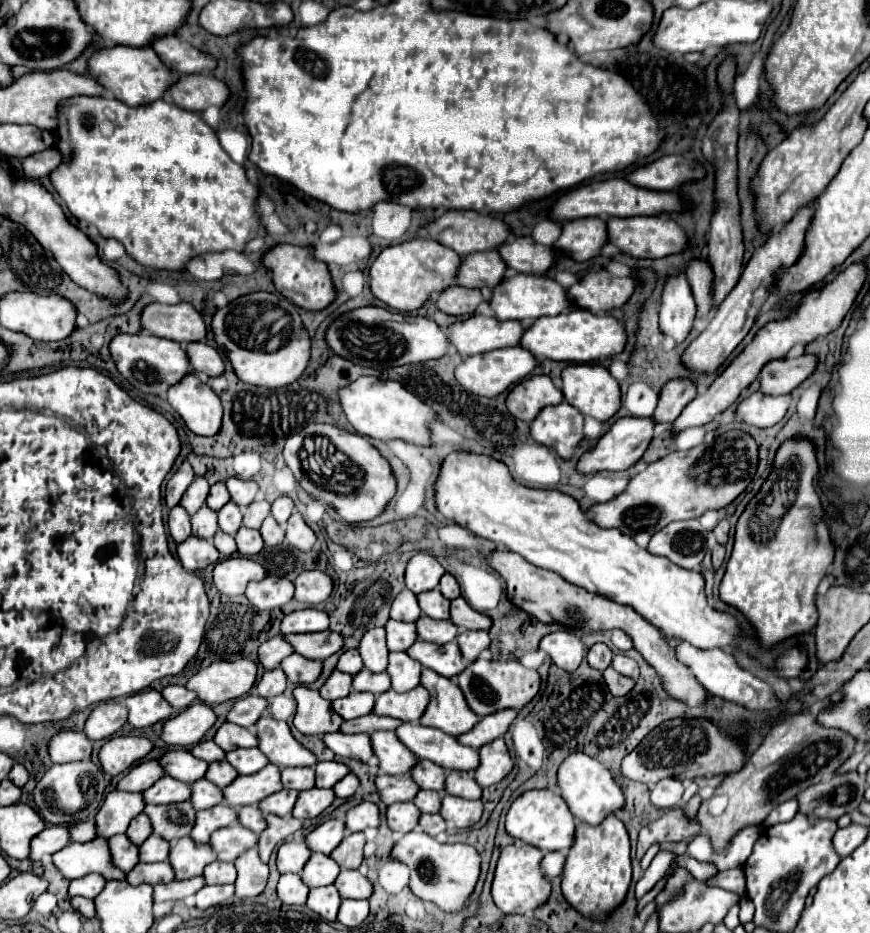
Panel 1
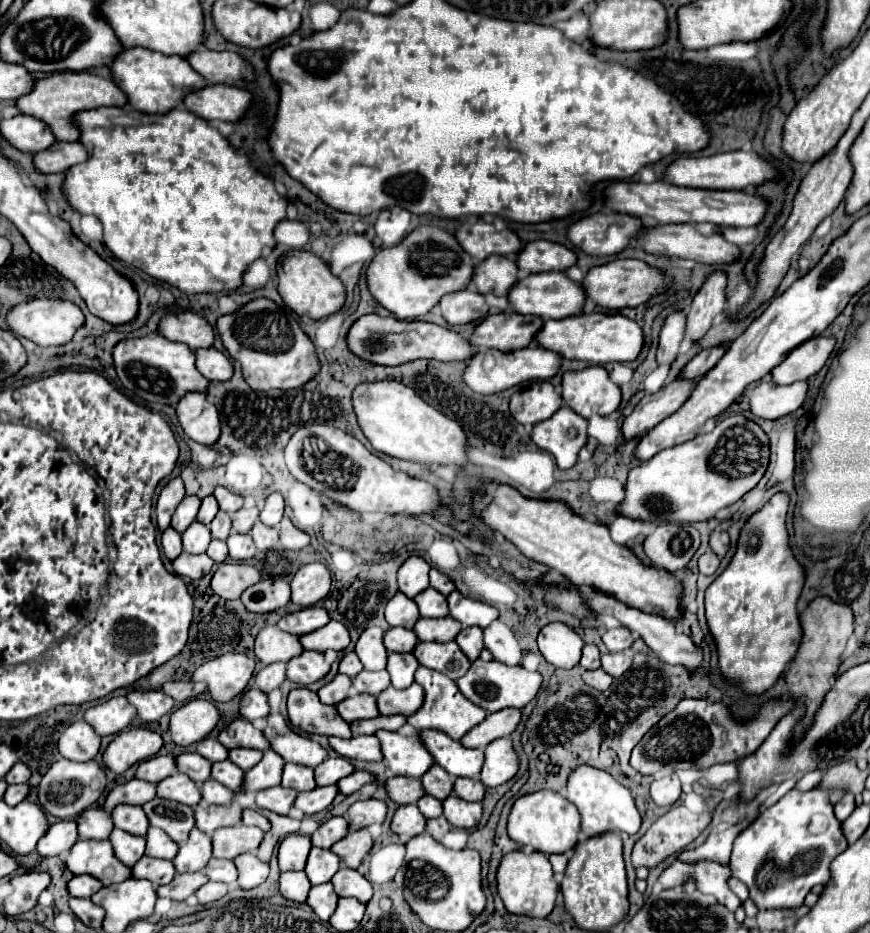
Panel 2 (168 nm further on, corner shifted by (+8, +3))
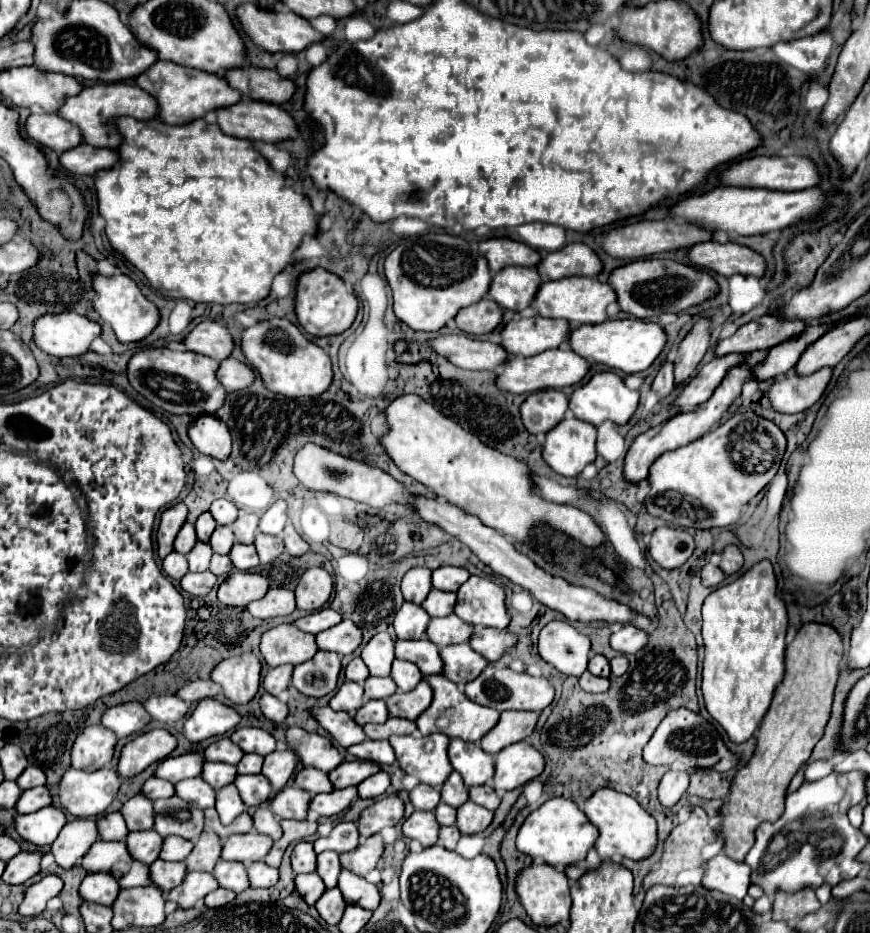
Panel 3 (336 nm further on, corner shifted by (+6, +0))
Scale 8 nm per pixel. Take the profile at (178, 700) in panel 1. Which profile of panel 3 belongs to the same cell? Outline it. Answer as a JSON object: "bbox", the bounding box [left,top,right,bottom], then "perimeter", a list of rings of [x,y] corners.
{"bbox":[177,679,221,703],"perimeter":[[[207,679],[207,681],[191,681],[191,683],[183,685],[177,691],[177,697],[181,697],[187,703],[197,703],[207,697],[217,697],[219,693],[221,693],[221,687],[217,687],[217,683]]]}

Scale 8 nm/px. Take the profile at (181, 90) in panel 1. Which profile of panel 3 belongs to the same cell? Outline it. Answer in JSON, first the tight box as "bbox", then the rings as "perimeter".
{"bbox":[213,99,297,143],"perimeter":[[[241,99],[235,105],[219,107],[213,113],[223,133],[241,139],[275,143],[297,133],[297,125],[291,115],[275,103]]]}

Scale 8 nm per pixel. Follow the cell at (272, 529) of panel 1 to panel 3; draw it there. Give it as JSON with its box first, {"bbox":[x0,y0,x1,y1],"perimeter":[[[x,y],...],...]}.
{"bbox":[255,531,283,565],"perimeter":[[[261,531],[255,537],[255,547],[257,547],[257,555],[261,559],[261,565],[271,563],[273,559],[277,559],[283,553],[283,541],[279,537],[265,535]]]}

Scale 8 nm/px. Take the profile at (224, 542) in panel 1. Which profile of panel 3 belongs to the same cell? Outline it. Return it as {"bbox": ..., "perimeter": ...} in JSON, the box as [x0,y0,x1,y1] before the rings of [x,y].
{"bbox":[209,553,233,577],"perimeter":[[[215,553],[215,555],[211,557],[209,571],[215,573],[217,577],[225,577],[225,575],[229,575],[229,573],[233,571],[233,563],[231,563],[229,555],[217,555],[217,553]]]}

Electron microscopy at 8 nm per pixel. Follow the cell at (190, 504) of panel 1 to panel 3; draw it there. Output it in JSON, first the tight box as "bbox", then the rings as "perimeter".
{"bbox":[175,521,197,553],"perimeter":[[[187,521],[183,527],[181,527],[181,531],[177,533],[177,537],[175,537],[175,549],[179,551],[179,553],[187,553],[187,551],[191,551],[193,549],[193,543],[197,541],[197,537],[195,537],[195,527]]]}

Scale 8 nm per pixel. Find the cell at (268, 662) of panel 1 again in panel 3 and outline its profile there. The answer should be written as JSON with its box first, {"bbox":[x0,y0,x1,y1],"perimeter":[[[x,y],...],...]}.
{"bbox":[259,623,317,667],"perimeter":[[[283,623],[265,631],[261,637],[259,649],[269,667],[277,667],[285,663],[299,665],[317,653],[315,637],[309,633],[297,631],[297,627],[289,623]]]}

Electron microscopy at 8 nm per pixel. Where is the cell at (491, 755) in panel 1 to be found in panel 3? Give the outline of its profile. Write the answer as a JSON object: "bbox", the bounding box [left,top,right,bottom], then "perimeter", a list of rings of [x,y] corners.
{"bbox":[493,743,543,795],"perimeter":[[[513,743],[495,755],[493,789],[503,795],[509,789],[521,787],[527,781],[535,779],[543,771],[543,765],[543,755],[529,743]]]}

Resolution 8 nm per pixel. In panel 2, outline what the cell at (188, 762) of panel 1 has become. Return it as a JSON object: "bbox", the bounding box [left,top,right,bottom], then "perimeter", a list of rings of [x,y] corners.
{"bbox":[177,754,211,784],"perimeter":[[[181,754],[177,756],[177,768],[179,772],[185,772],[187,776],[191,776],[191,780],[195,780],[197,784],[201,784],[203,780],[211,778],[211,764],[207,758],[195,754]]]}

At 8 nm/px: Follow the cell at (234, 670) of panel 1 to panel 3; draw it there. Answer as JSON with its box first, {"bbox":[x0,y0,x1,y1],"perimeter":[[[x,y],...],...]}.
{"bbox":[211,653,261,703],"perimeter":[[[253,653],[223,659],[213,671],[211,681],[223,687],[223,695],[231,703],[249,703],[259,689],[261,663]]]}

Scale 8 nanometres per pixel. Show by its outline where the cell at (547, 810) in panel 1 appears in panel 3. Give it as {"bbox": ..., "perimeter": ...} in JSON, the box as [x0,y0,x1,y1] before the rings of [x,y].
{"bbox":[517,797,597,867],"perimeter":[[[551,797],[523,821],[517,833],[517,849],[537,861],[545,861],[553,867],[565,867],[583,861],[587,851],[593,847],[593,839],[597,839],[597,827],[585,819],[585,813],[569,799]]]}

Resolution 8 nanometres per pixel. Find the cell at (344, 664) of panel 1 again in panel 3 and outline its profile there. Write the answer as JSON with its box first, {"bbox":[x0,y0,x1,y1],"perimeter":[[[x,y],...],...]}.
{"bbox":[345,657,369,683],"perimeter":[[[355,657],[347,667],[345,667],[345,677],[347,681],[355,681],[355,683],[363,683],[369,677],[369,669],[365,667],[361,657]]]}

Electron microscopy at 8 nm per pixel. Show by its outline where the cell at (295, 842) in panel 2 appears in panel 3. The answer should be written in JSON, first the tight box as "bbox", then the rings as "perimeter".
{"bbox":[291,841,315,873],"perimeter":[[[301,841],[295,845],[293,855],[291,855],[291,867],[293,873],[313,873],[315,871],[315,851],[313,851],[313,843],[309,841]]]}

